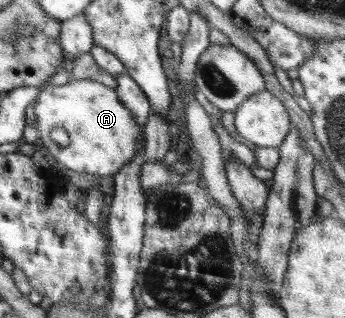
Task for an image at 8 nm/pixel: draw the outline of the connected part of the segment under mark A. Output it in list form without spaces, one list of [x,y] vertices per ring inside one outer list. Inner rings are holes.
[[[71,78],[65,85],[47,86],[42,88],[40,95],[38,95],[34,103],[34,115],[36,117],[36,129],[40,132],[40,140],[38,143],[44,145],[47,149],[47,153],[50,153],[56,161],[74,171],[85,171],[86,173],[110,178],[113,174],[117,174],[122,167],[132,162],[133,159],[137,157],[138,153],[143,153],[145,151],[145,130],[137,123],[137,118],[133,114],[133,111],[125,106],[125,102],[120,98],[120,93],[116,89],[110,88],[92,79],[86,78],[83,80],[76,80]]]

